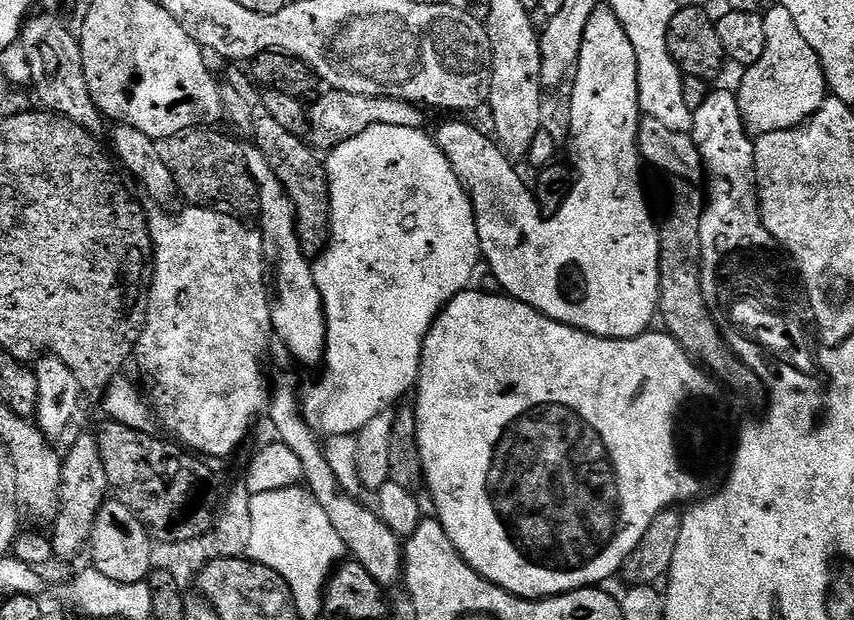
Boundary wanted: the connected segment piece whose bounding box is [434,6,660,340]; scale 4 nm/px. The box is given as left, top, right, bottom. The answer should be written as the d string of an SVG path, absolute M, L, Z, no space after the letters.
M607 6L596 8L590 14L590 22L586 22L571 84L568 152L572 155L570 168L574 179L566 202L558 214L549 215L552 216L549 220L537 204L533 189L524 185L523 178L512 169L513 161L487 131L479 132L474 125L463 124L460 121L463 119L452 118L449 124L434 132L434 139L472 199L482 260L492 267L497 282L504 287L501 289L534 310L591 336L629 340L649 331L653 327L652 319L655 321L658 316L660 229L657 221L652 221L644 184L640 181L642 161L640 147L636 145L642 115L638 102L638 62L634 58L634 46L630 46L630 38L622 30L622 22L618 22Z

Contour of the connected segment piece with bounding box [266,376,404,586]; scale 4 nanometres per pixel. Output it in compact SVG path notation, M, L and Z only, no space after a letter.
M280 376L276 384L274 380L270 388L270 403L266 409L266 416L272 419L272 424L280 435L277 436L279 443L290 446L290 450L298 454L302 462L303 483L308 491L314 494L314 498L318 498L326 514L330 514L330 522L334 522L334 530L338 530L351 559L366 566L366 570L370 570L370 578L377 580L381 586L389 586L388 584L394 583L395 580L397 583L401 579L404 567L404 546L401 537L392 532L390 526L386 526L386 522L382 522L371 507L363 508L356 498L340 489L338 478L334 478L330 470L330 462L326 460L317 433L313 432L311 426L304 420L302 396L298 388L296 392L290 377Z

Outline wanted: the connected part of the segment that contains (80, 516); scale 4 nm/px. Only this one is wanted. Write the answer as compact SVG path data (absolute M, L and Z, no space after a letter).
M84 432L62 456L62 482L60 483L60 509L56 521L50 525L53 557L58 561L72 560L87 549L92 536L98 510L109 499L110 489L106 466L102 466L100 447L95 435Z

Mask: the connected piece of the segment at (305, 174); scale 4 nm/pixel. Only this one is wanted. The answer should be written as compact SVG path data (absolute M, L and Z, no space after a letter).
M232 66L229 68L232 69L226 76L226 83L234 86L234 90L238 90L238 94L245 96L250 104L254 146L266 158L270 170L274 170L274 174L278 174L278 182L282 182L286 194L292 199L292 205L296 211L296 233L300 249L309 258L321 256L324 249L328 247L328 239L332 237L330 190L321 157L316 157L319 155L301 137L290 134L290 130L283 128L270 115L270 110L266 110L261 93L251 75L245 69L244 72L240 69L243 67Z

